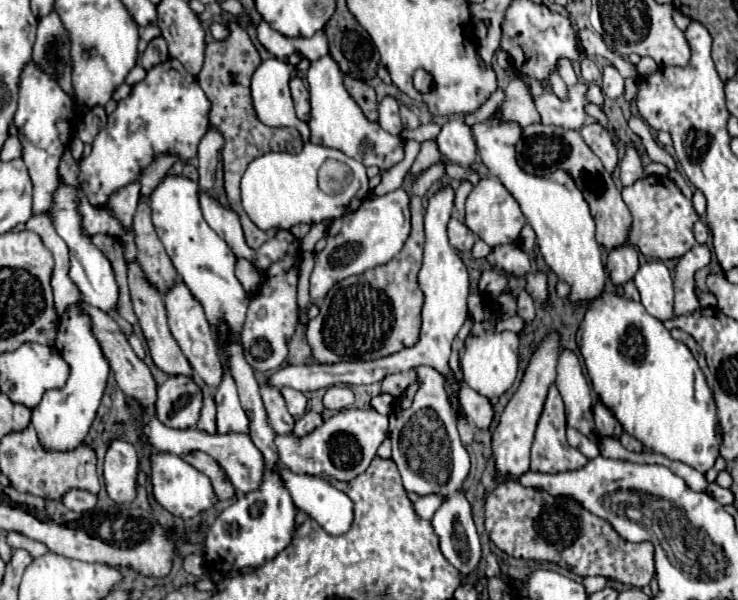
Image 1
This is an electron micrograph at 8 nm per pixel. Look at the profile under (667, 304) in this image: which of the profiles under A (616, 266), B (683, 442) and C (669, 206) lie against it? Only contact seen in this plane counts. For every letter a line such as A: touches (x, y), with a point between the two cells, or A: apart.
A: touches (637, 270)
B: touches (649, 312)
C: touches (655, 258)

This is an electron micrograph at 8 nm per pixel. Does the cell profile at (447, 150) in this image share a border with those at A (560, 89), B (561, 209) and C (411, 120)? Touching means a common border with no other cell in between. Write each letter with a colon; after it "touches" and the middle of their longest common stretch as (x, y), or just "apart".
A: apart
B: touches (475, 141)
C: apart

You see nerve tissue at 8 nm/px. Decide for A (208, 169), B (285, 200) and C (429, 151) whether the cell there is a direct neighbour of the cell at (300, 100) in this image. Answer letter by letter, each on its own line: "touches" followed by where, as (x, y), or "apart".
A: apart
B: apart
C: apart

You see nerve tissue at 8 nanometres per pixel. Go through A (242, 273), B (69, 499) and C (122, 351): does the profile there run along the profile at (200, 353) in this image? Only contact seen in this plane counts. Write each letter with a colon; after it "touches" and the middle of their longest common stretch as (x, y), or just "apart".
A: apart
B: apart
C: apart

